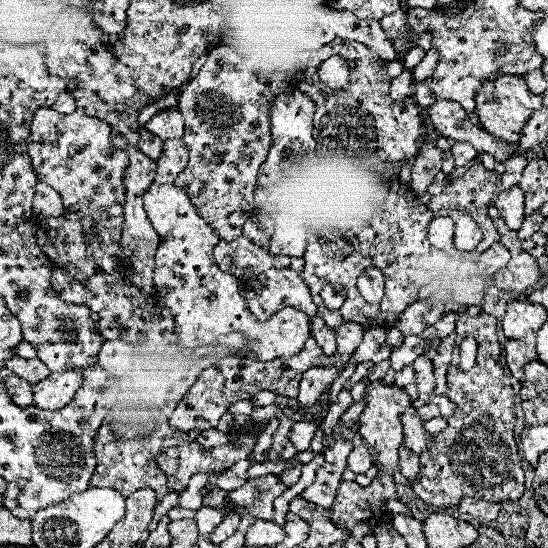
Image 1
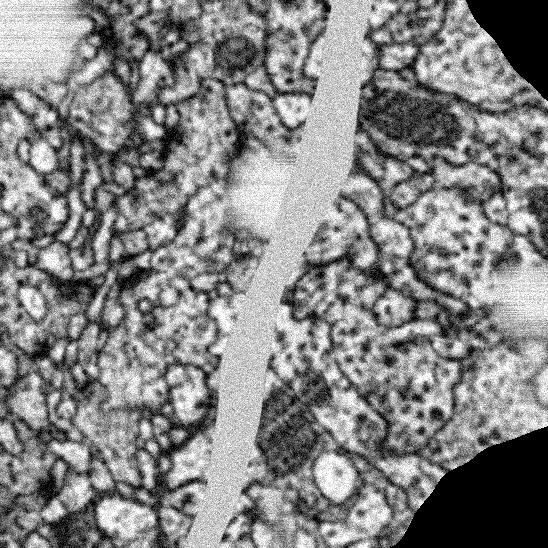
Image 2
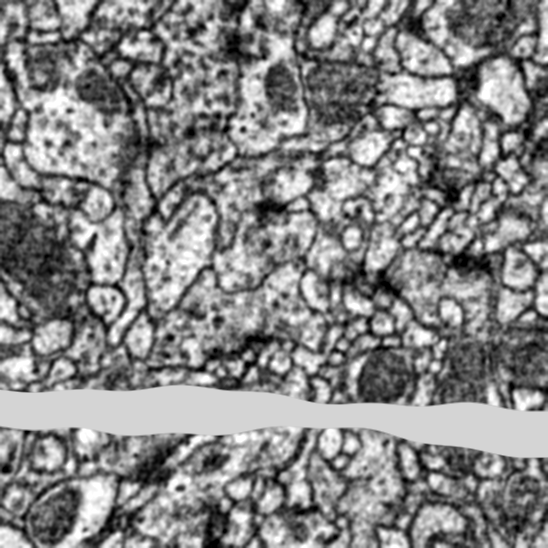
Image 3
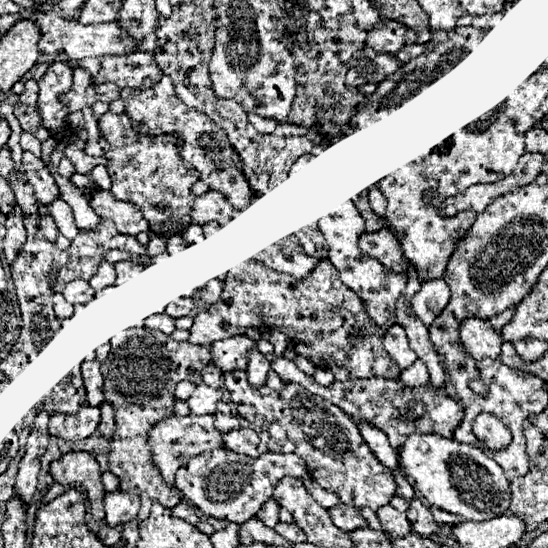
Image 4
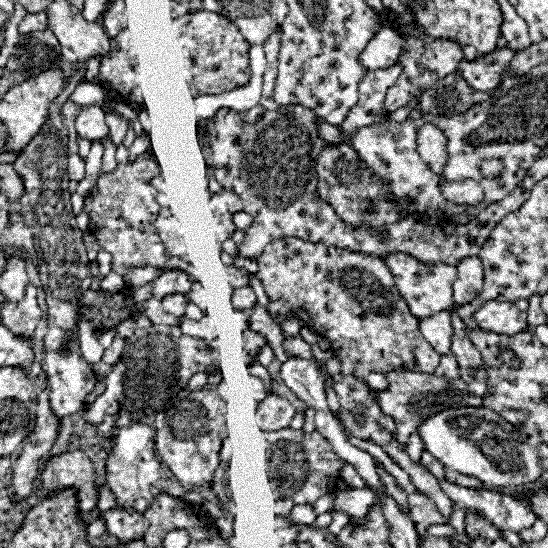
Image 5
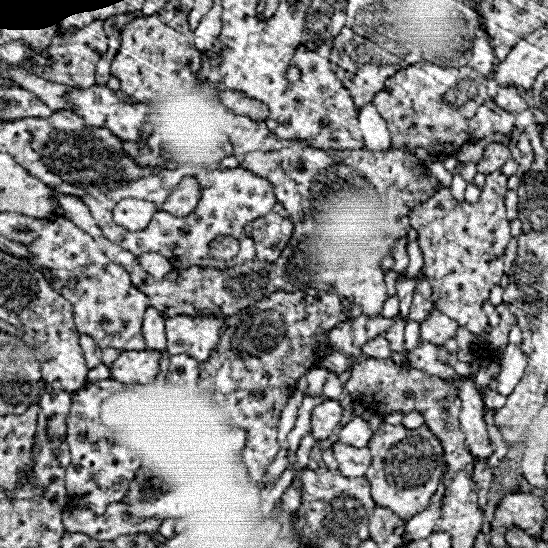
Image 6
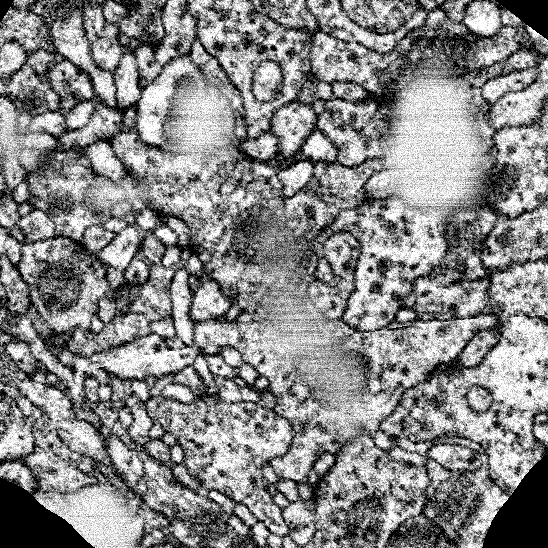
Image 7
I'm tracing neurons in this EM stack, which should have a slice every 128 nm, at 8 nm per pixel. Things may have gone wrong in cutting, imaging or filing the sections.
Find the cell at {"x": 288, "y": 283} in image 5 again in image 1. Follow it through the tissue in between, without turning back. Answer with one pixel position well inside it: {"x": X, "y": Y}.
{"x": 236, "y": 378}

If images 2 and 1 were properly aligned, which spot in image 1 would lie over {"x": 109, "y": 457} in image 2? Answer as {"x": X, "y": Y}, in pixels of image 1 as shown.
{"x": 490, "y": 189}

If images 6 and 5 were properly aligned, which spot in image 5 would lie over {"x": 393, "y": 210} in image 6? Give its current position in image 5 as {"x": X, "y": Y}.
{"x": 231, "y": 161}

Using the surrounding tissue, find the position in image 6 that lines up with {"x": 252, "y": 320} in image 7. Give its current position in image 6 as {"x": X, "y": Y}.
{"x": 330, "y": 285}

